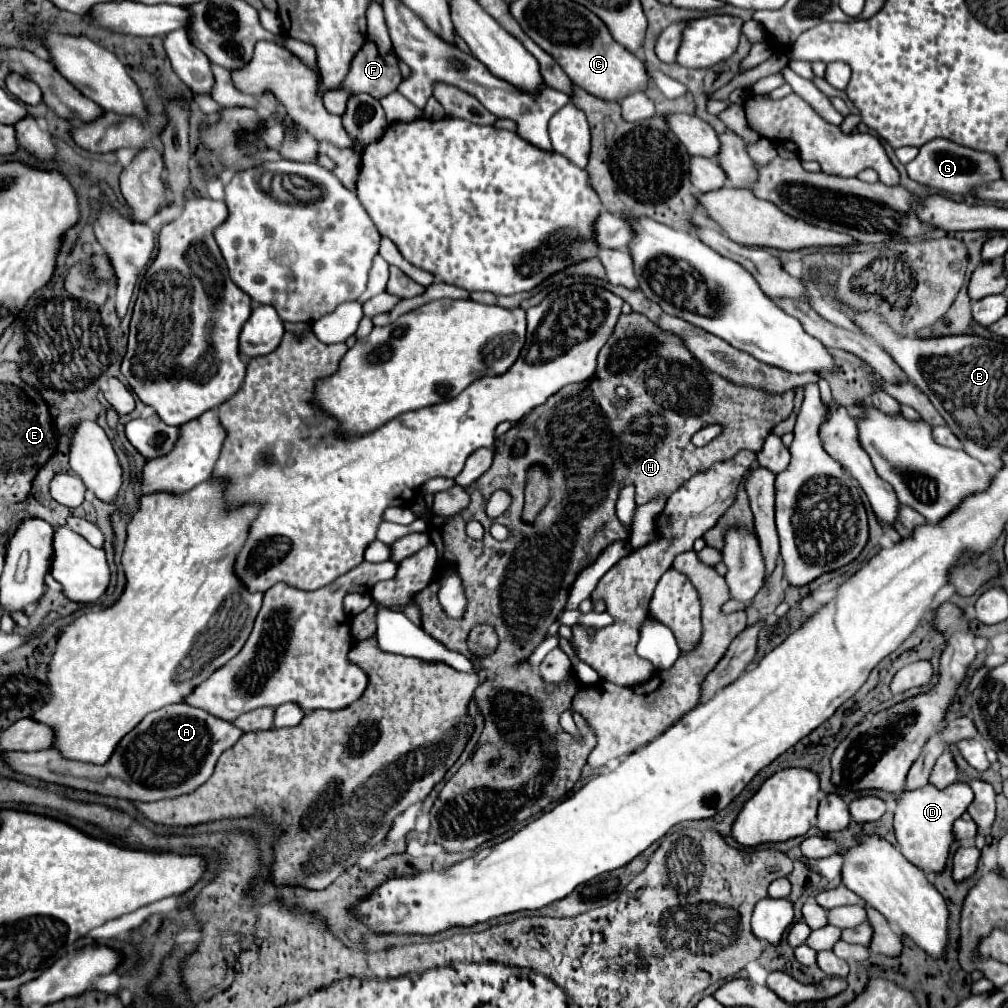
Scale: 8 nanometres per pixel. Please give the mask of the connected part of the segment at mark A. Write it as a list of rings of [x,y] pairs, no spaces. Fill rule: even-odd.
[[[179,702],[147,714],[117,744],[115,752],[103,766],[73,762],[69,758],[63,758],[57,748],[47,748],[41,752],[5,752],[3,758],[13,770],[45,782],[65,784],[105,796],[127,798],[133,802],[157,802],[189,794],[201,784],[205,784],[213,774],[219,756],[227,748],[231,748],[241,736],[243,730],[239,730],[231,722],[225,722],[205,710]]]

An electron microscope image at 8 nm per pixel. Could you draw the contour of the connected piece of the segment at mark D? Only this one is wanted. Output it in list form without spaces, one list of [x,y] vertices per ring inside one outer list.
[[[953,782],[939,790],[937,786],[923,786],[919,790],[901,790],[895,802],[895,836],[903,856],[915,866],[931,872],[941,872],[947,862],[949,846],[953,842],[953,822],[973,802],[973,790],[969,782]]]

